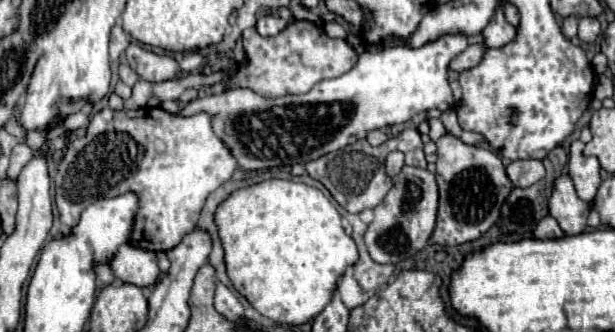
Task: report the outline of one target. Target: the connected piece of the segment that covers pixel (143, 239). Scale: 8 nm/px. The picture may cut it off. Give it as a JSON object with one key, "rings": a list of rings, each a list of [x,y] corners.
{"rings":[[[104,107],[92,117],[86,135],[72,141],[66,149],[56,175],[56,207],[62,215],[62,223],[72,227],[80,219],[82,209],[92,201],[136,191],[140,195],[140,211],[134,221],[132,245],[148,251],[170,251],[180,243],[184,233],[190,233],[196,227],[206,197],[226,183],[234,171],[236,161],[232,161],[228,149],[224,149],[220,139],[212,133],[212,119],[206,113],[182,117],[172,115],[162,107],[144,107],[140,111],[112,111],[110,107]]]}

